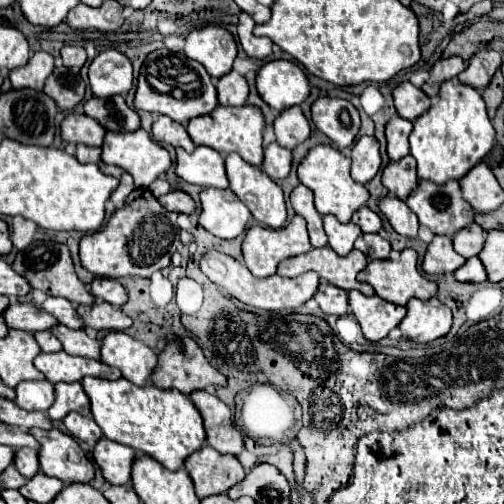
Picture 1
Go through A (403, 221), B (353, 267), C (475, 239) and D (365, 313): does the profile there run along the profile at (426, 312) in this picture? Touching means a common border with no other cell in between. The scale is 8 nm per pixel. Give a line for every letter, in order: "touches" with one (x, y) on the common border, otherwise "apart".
A: apart
B: apart
C: apart
D: touches (403, 317)

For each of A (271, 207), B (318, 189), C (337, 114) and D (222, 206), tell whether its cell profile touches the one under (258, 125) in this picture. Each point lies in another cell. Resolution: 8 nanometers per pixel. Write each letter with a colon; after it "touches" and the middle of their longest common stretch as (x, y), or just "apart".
A: touches (242, 159)
B: apart
C: apart
D: apart

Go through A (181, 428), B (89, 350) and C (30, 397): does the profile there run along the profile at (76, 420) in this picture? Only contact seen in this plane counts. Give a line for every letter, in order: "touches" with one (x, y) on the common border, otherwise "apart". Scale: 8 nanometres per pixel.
A: touches (97, 424)
B: apart
C: apart

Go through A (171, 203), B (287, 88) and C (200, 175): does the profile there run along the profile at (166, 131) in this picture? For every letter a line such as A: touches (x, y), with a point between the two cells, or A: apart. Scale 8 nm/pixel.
A: apart
B: apart
C: touches (186, 150)

